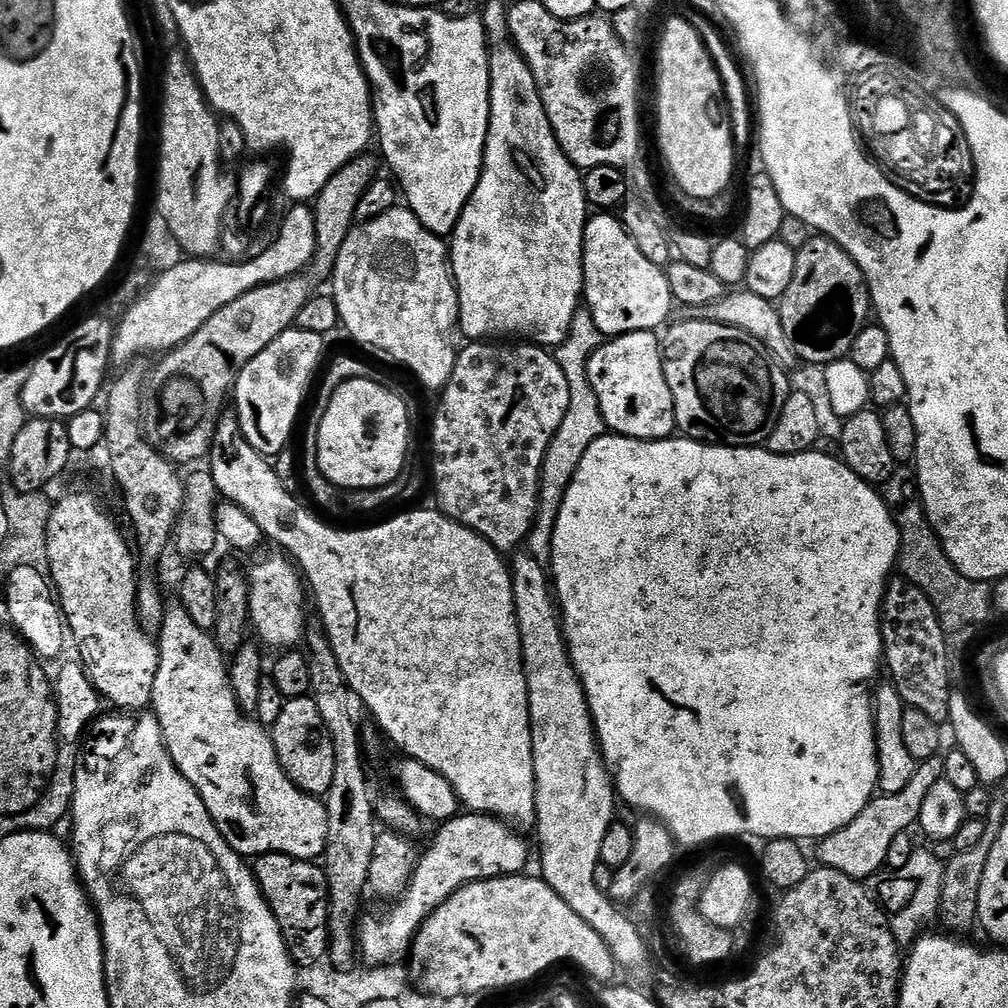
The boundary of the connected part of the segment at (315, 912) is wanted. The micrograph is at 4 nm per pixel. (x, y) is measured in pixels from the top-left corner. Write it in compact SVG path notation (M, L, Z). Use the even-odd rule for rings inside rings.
M271 852L265 856L255 857L254 875L260 893L264 896L264 901L270 906L274 918L284 935L284 941L288 947L288 953L292 956L297 969L314 966L318 959L316 944L325 943L328 940L328 912L329 897L327 886L327 874L319 863L310 860L296 860L293 856Z

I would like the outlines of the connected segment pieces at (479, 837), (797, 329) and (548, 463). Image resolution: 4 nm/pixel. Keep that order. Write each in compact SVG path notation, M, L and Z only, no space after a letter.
M457 814L453 816L452 819L443 821L443 823L441 823L437 828L440 829L437 830L436 837L434 837L432 840L432 845L425 850L424 857L422 857L421 860L417 859L415 861L412 869L412 878L408 884L408 891L403 895L403 897L401 899L397 899L395 903L391 905L393 908L390 909L389 912L376 912L373 914L373 916L368 916L366 918L364 916L363 919L359 921L358 956L361 961L363 959L365 960L366 963L364 964L367 965L369 969L380 968L386 966L387 964L395 964L403 961L405 957L409 955L412 941L416 939L417 932L419 932L420 927L424 925L424 919L427 918L429 914L435 910L435 908L442 906L442 902L446 902L448 899L450 899L458 889L464 888L468 884L473 884L476 880L493 880L499 876L519 876L525 871L525 869L527 869L524 867L526 867L528 864L528 846L524 842L523 838L520 837L523 835L521 835L517 829L513 828L511 824L505 824L503 820L497 820L494 816L482 816L479 814Z
M813 235L806 246L796 249L794 282L790 282L790 290L786 290L786 294L780 297L778 307L786 342L790 342L790 350L796 355L797 361L805 360L808 364L827 366L835 360L845 359L854 346L854 338L858 338L870 320L870 297L864 271L856 265L854 258L850 258L850 254L846 254L846 250L842 250L842 246L827 236Z
M581 306L576 309L570 322L567 338L554 352L558 366L562 366L562 374L566 374L566 382L570 386L570 406L566 410L566 418L562 418L562 426L556 431L546 450L546 458L540 471L540 506L536 513L536 523L526 541L527 551L541 562L551 561L554 526L572 475L578 470L586 450L590 450L592 443L606 432L602 410L598 406L598 394L594 394L594 386L590 386L588 377L588 363L601 343L602 337L590 310Z

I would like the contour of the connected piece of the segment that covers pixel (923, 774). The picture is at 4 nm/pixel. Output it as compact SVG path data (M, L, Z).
M933 758L923 761L917 767L916 773L910 778L909 785L900 793L877 795L864 807L862 814L854 818L846 826L842 826L834 834L825 836L819 841L816 856L819 863L830 870L838 870L850 878L864 882L887 865L887 852L891 843L899 835L907 833L920 819L922 802L926 802L926 794L942 779L944 775L944 761Z

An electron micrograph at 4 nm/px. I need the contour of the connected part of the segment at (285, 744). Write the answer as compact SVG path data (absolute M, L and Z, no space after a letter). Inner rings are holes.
M311 695L293 700L285 700L282 706L282 714L278 714L278 722L270 726L270 735L276 753L280 759L282 770L298 786L307 792L309 796L319 796L324 798L333 785L335 754L334 742L327 732L322 715L319 714Z

